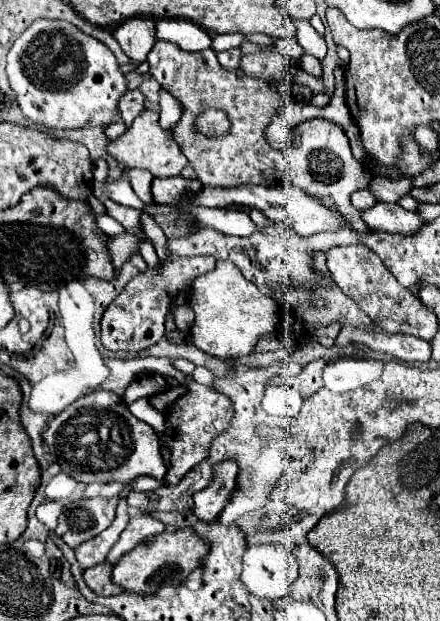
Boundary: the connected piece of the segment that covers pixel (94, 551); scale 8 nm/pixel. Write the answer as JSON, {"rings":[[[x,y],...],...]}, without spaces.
{"rings":[[[127,484],[119,494],[121,498],[119,498],[119,504],[117,504],[117,516],[115,516],[111,528],[101,532],[99,536],[95,536],[93,540],[85,542],[83,546],[79,546],[75,550],[75,556],[77,556],[77,560],[83,568],[91,568],[95,564],[101,564],[107,558],[111,546],[119,540],[121,532],[125,530],[125,526],[129,522],[129,514],[127,514],[127,508],[129,508],[127,506],[127,494],[129,492],[131,492],[131,484]]]}

